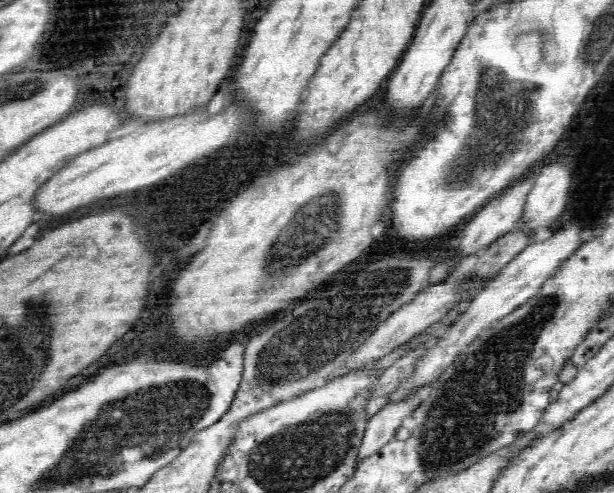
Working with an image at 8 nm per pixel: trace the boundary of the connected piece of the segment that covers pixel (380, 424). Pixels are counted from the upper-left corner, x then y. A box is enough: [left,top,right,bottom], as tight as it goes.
[359,388,429,463]

